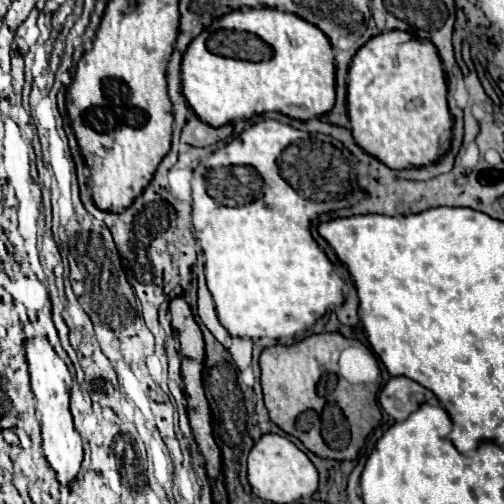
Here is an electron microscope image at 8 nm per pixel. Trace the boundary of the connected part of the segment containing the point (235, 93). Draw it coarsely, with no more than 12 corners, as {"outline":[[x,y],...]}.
{"outline":[[231,11],[182,59],[182,95],[222,127],[332,109],[318,27]]}

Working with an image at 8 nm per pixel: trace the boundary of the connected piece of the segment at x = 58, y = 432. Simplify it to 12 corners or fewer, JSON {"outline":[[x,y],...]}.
{"outline":[[46,339],[26,343],[44,455],[60,483],[76,479],[80,435],[70,373]]}

